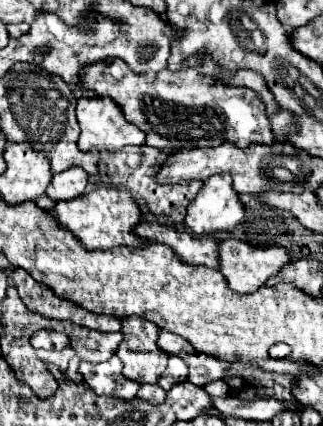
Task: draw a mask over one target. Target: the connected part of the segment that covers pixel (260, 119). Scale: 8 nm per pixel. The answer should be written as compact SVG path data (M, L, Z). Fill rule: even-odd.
M110 59L102 63L94 63L90 67L84 67L82 71L82 83L94 91L100 97L112 97L124 111L124 115L140 127L146 133L146 145L158 147L162 151L182 151L182 149L200 149L200 147L218 147L222 143L234 143L236 147L244 149L252 143L276 143L276 135L272 131L266 105L262 97L256 91L250 91L248 87L232 87L222 81L210 79L194 69L182 69L182 71L160 71L158 75L134 75L126 63L120 63L120 59Z

